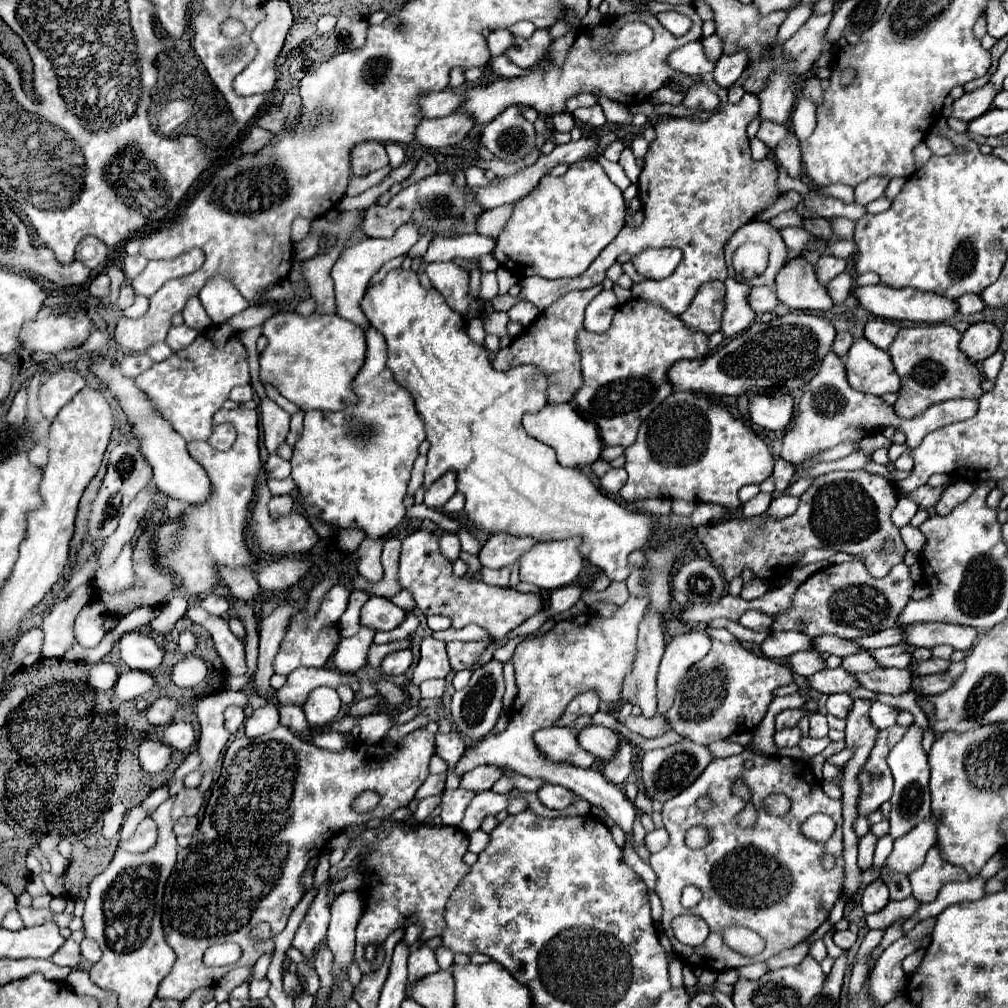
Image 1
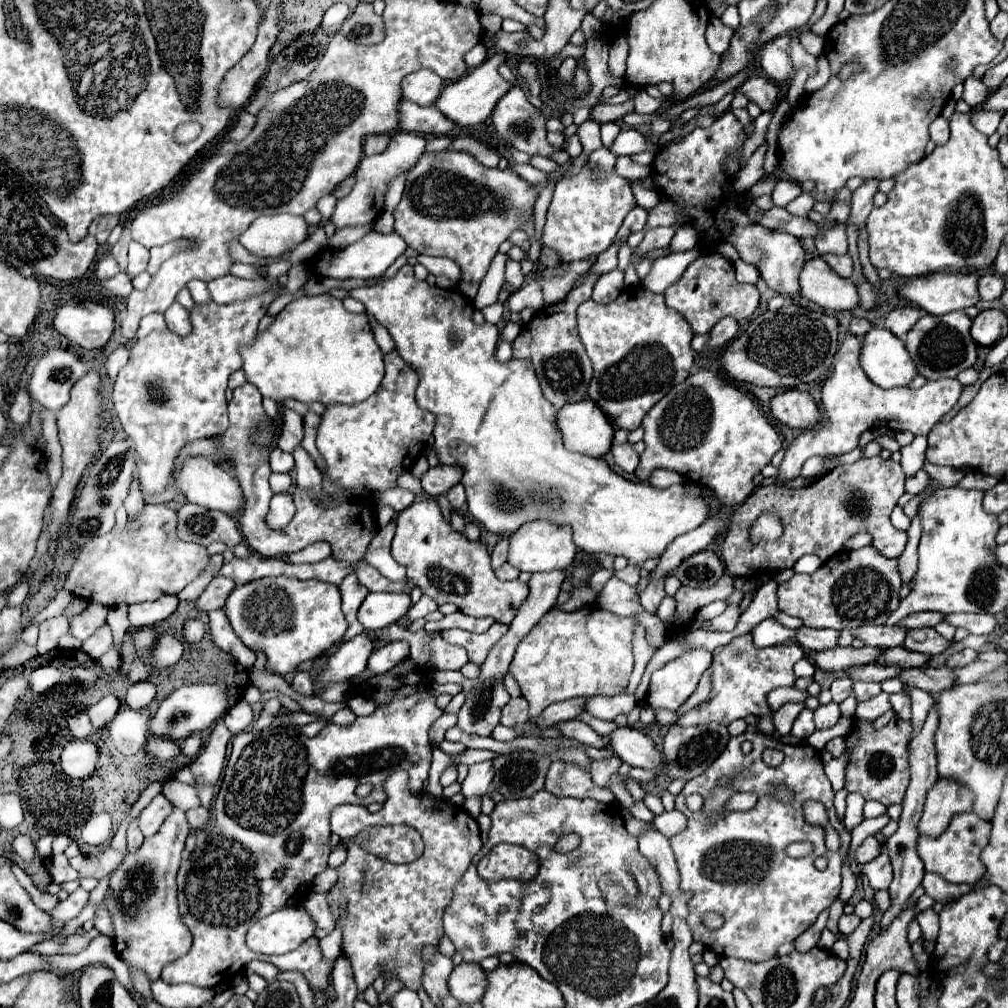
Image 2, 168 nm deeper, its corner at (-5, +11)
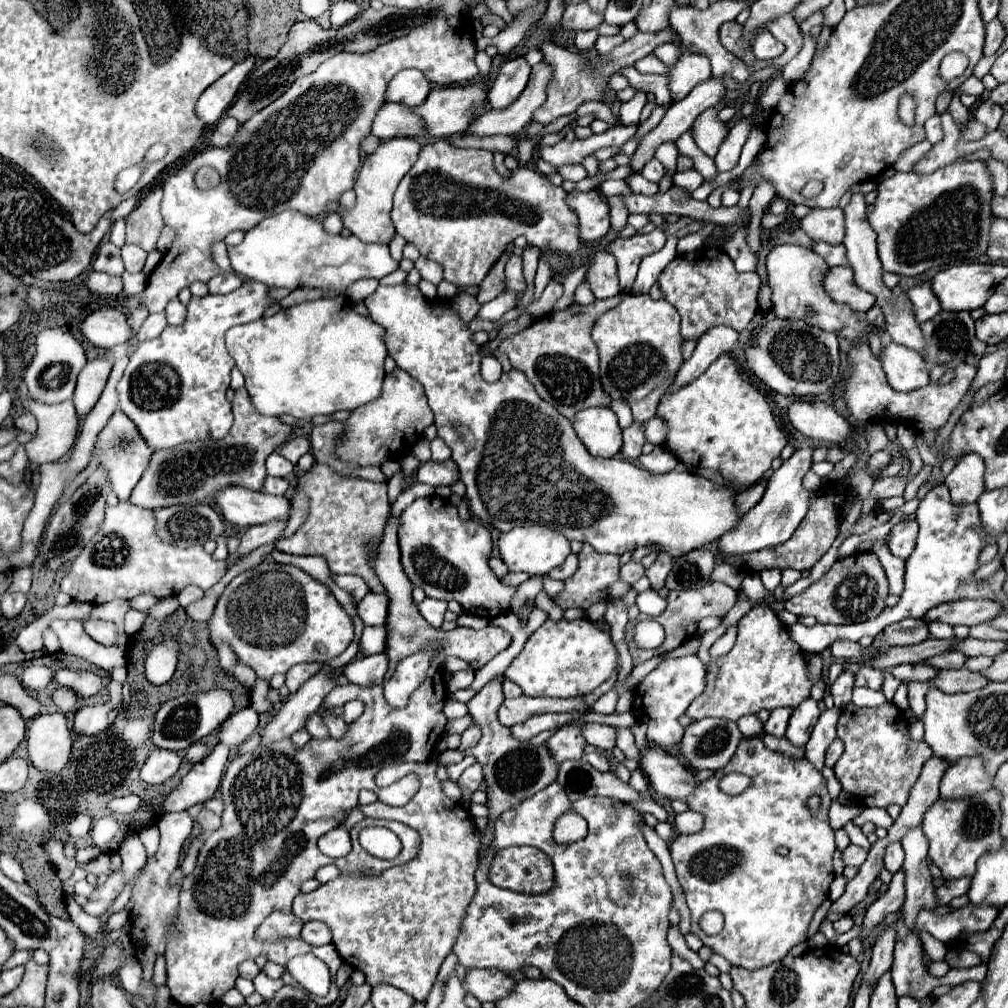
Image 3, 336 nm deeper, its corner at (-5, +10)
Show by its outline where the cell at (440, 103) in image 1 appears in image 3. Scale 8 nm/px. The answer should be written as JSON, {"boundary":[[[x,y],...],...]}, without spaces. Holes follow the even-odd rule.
{"boundary":[[[419,70],[399,72],[387,86],[387,102],[403,102],[407,106],[419,106],[427,98],[431,82]]]}

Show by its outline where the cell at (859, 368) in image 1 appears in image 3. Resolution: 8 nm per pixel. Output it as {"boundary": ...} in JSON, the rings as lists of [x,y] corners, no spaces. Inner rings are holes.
{"boundary":[[[885,340],[885,346],[879,354],[887,382],[897,392],[909,392],[929,384],[929,366],[919,352]]]}

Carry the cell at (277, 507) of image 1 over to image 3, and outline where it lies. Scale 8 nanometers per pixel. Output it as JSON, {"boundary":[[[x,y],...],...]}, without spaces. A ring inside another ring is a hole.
{"boundary":[[[273,520],[273,522],[267,522],[267,524],[257,524],[257,526],[247,528],[245,534],[241,536],[239,550],[235,554],[229,554],[229,560],[235,560],[239,556],[245,556],[245,554],[249,554],[251,550],[255,550],[259,546],[277,540],[283,534],[285,526],[287,526],[285,520]]]}

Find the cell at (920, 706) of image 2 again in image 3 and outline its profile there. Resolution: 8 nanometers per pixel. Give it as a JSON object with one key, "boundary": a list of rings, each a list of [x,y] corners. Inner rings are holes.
{"boundary":[[[907,682],[907,688],[909,688],[909,708],[913,710],[917,718],[921,718],[925,712],[925,696],[929,692],[929,684],[927,682]]]}

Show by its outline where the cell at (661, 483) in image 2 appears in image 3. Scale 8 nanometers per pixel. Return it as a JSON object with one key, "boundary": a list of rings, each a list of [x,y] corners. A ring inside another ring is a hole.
{"boundary":[[[657,446],[651,454],[643,454],[639,458],[639,462],[651,474],[667,474],[667,472],[675,470],[675,466],[677,466],[677,460],[673,458],[673,454],[663,446]]]}

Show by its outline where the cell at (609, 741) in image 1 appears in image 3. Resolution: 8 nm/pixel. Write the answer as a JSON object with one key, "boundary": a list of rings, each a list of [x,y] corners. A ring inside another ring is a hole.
{"boundary":[[[653,744],[639,750],[639,768],[645,778],[649,778],[651,786],[671,800],[685,800],[695,788],[693,772],[689,772],[675,756]]]}

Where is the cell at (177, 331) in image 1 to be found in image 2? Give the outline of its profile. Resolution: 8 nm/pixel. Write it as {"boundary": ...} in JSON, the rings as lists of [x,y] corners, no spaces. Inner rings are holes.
{"boundary":[[[177,301],[165,311],[165,323],[167,327],[177,333],[177,335],[185,335],[185,333],[191,333],[191,321],[189,321],[189,311],[179,305]]]}

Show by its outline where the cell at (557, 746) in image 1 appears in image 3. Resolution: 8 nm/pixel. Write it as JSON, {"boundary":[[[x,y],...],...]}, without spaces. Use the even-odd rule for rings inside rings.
{"boundary":[[[585,724],[583,738],[601,750],[611,750],[615,746],[615,728],[603,724]]]}

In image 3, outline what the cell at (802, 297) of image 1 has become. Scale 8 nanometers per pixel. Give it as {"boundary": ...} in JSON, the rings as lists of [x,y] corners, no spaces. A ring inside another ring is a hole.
{"boundary":[[[849,266],[829,268],[823,286],[833,302],[847,304],[853,312],[867,312],[875,304],[873,294],[867,294],[855,286],[853,270]]]}

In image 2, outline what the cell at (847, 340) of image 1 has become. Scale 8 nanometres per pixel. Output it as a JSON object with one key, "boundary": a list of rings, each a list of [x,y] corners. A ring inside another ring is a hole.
{"boundary":[[[853,317],[851,323],[849,323],[849,333],[853,335],[865,335],[867,329],[871,329],[873,325],[867,321],[867,319],[859,319],[859,317]]]}

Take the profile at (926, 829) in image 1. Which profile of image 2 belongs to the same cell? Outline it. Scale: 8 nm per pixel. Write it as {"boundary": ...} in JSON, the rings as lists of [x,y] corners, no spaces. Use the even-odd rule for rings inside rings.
{"boundary":[[[939,779],[927,793],[925,809],[919,819],[919,833],[937,837],[941,835],[955,813],[967,813],[973,805],[973,793],[959,785],[959,781]]]}

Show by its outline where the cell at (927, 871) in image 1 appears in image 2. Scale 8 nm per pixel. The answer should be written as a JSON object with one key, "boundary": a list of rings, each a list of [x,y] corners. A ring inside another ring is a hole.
{"boundary":[[[959,813],[951,819],[949,827],[939,837],[921,835],[919,843],[917,843],[917,851],[919,851],[919,857],[925,863],[925,871],[937,873],[949,883],[969,883],[969,885],[973,885],[985,873],[985,867],[979,859],[979,853],[987,845],[989,833],[991,833],[991,823],[989,821],[981,819],[975,813]]]}

